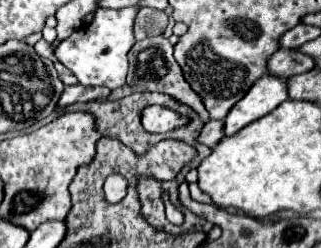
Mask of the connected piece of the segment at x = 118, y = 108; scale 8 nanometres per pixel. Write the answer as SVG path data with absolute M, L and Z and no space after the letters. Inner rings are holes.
M133 93L129 97L123 97L119 101L93 101L93 103L77 103L77 105L69 105L69 107L55 107L55 113L57 115L65 115L65 113L73 113L73 111L85 111L85 113L91 113L95 117L95 129L103 135L103 137L113 137L113 139L119 139L123 145L127 145L129 149L135 151L135 155L145 155L149 151L149 147L153 147L155 143L163 141L163 139L177 139L177 141L183 141L183 143L189 143L193 145L195 143L195 137L197 137L197 131L201 131L201 121L197 117L197 113L191 109L191 107L185 107L177 101L173 101L169 95L163 95L163 93ZM149 105L163 105L167 109L173 109L181 115L185 115L189 119L187 125L179 127L179 129L173 129L173 131L167 131L167 133L147 133L143 127L141 127L141 111Z

